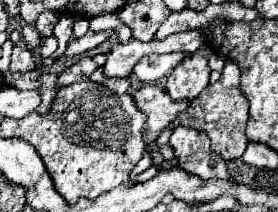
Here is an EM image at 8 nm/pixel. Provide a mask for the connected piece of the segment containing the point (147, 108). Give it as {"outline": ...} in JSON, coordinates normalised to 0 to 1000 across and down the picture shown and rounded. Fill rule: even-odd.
{"outline":[[[518,401],[504,429],[489,429],[482,486],[525,542],[525,580],[511,608],[511,646],[525,684],[554,675],[561,646],[590,608],[619,599],[626,561],[669,533],[676,514],[669,476],[619,476],[612,448],[597,448],[597,429],[583,429],[561,401]]]}

